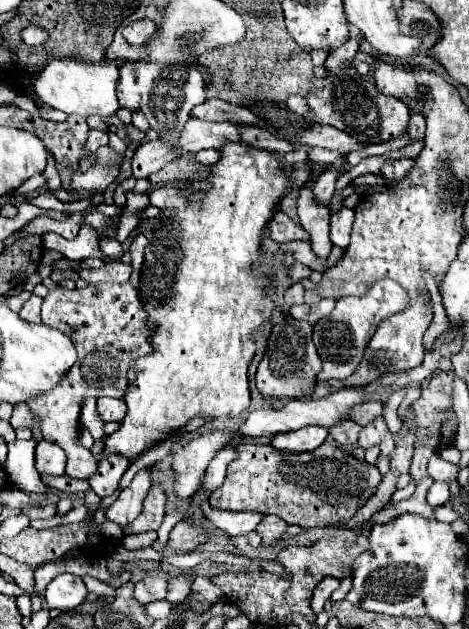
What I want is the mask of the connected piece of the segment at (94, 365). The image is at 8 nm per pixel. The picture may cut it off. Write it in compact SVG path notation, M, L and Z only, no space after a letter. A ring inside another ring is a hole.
M130 282L124 284L100 284L66 290L56 286L48 292L42 304L42 322L48 326L60 328L76 346L78 362L70 368L66 378L48 390L46 394L38 394L30 398L28 408L38 422L42 438L64 448L68 456L66 474L70 478L88 478L96 472L96 458L88 448L80 444L80 408L88 396L112 396L124 398L128 386L126 372L134 366L138 356L150 354L152 346L148 342L146 328L146 312L142 308L140 296Z

